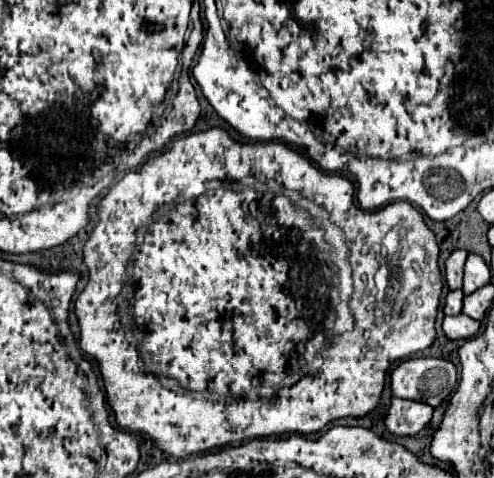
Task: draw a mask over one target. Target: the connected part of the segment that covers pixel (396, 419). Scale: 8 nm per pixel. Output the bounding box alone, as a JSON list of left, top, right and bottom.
[386,398,434,436]

